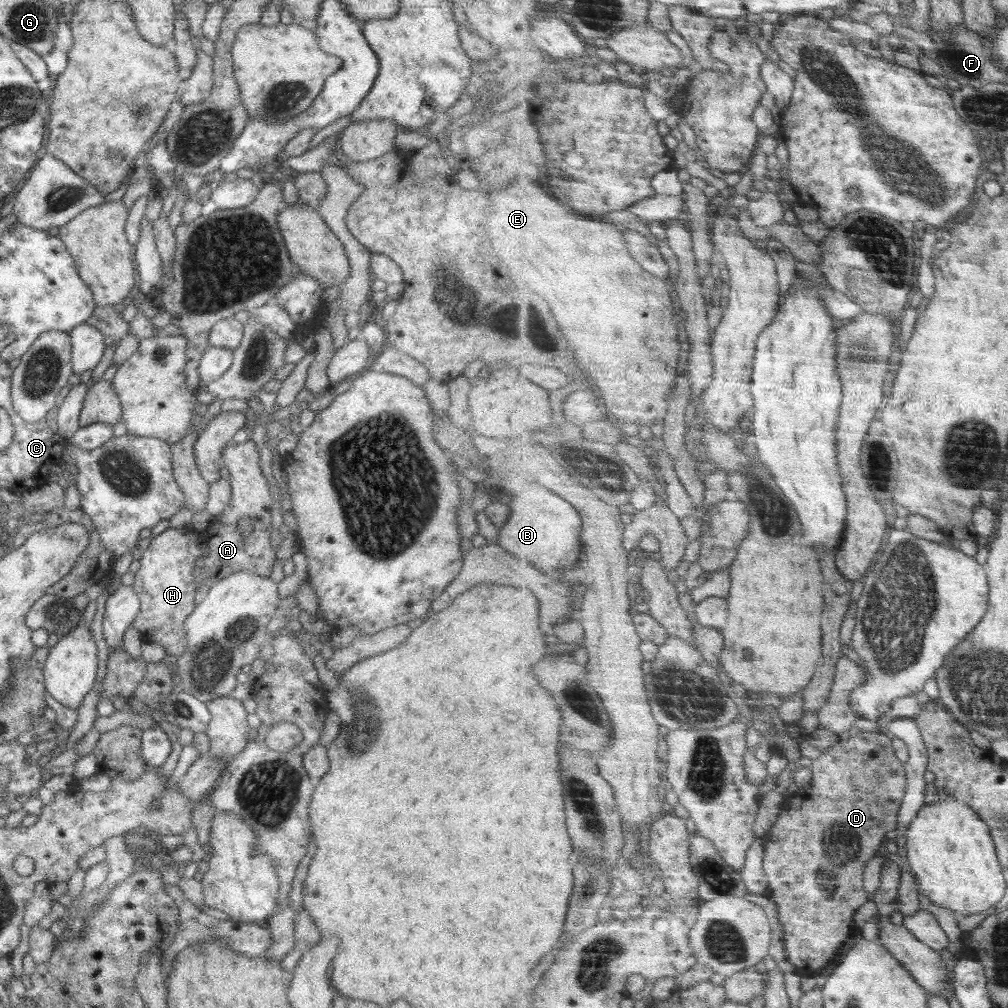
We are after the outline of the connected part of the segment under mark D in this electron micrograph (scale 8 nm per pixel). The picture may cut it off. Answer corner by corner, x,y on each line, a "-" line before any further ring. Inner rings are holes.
881,731
874,732
853,732
850,735
849,740
846,742
839,742
834,747
825,750
824,754
820,758
814,760
812,765
814,772
814,783
808,788
795,794
784,806
782,813
780,814
780,820
778,824
774,825
774,828
764,837
766,838
768,846
768,854
766,854
766,873
770,878
770,892
768,896
772,900
778,902
780,910
782,910
782,924
786,926
786,932
784,932
784,941
786,944
786,954
788,955
789,962
796,967
796,972
800,974
804,979
816,978
816,974
820,970
825,970
826,966
830,966
833,963
835,956
838,954
840,946
846,943
848,939
853,935
852,926
854,926
854,916
856,912
866,904
866,902
872,900
869,892
864,888
865,873
867,872
867,866
876,855
880,854
880,848
882,844
887,840
886,834
895,831
899,827
900,812
904,804
909,779
905,768
905,763
900,760
899,754
896,753
895,744
893,740
889,738
888,733

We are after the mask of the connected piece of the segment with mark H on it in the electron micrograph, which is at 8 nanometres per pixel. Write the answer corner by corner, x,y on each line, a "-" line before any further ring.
187,526
180,529
169,527
166,531
151,536
152,543
139,560
141,567
135,573
131,586
141,602
140,612
131,626
141,632
144,640
161,644
168,658
183,654
187,645
184,624
196,605
197,586
193,568
202,554
198,542
204,538
204,535

